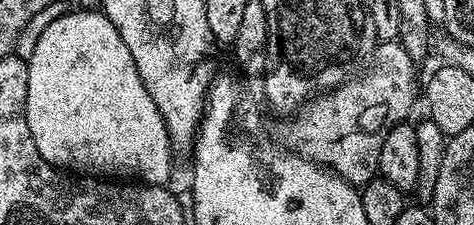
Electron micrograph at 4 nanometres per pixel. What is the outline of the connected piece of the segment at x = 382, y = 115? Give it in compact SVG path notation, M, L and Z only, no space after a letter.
M399 40L379 42L371 65L372 70L369 73L362 74L361 72L336 89L329 89L328 92L313 97L299 110L295 118L297 121L292 125L293 131L296 132L297 146L295 145L295 148L303 156L316 162L317 165L331 169L333 173L337 173L345 181L357 187L367 185L377 176L382 143L386 135L394 126L409 120L408 112L416 101L417 62L408 54Z

